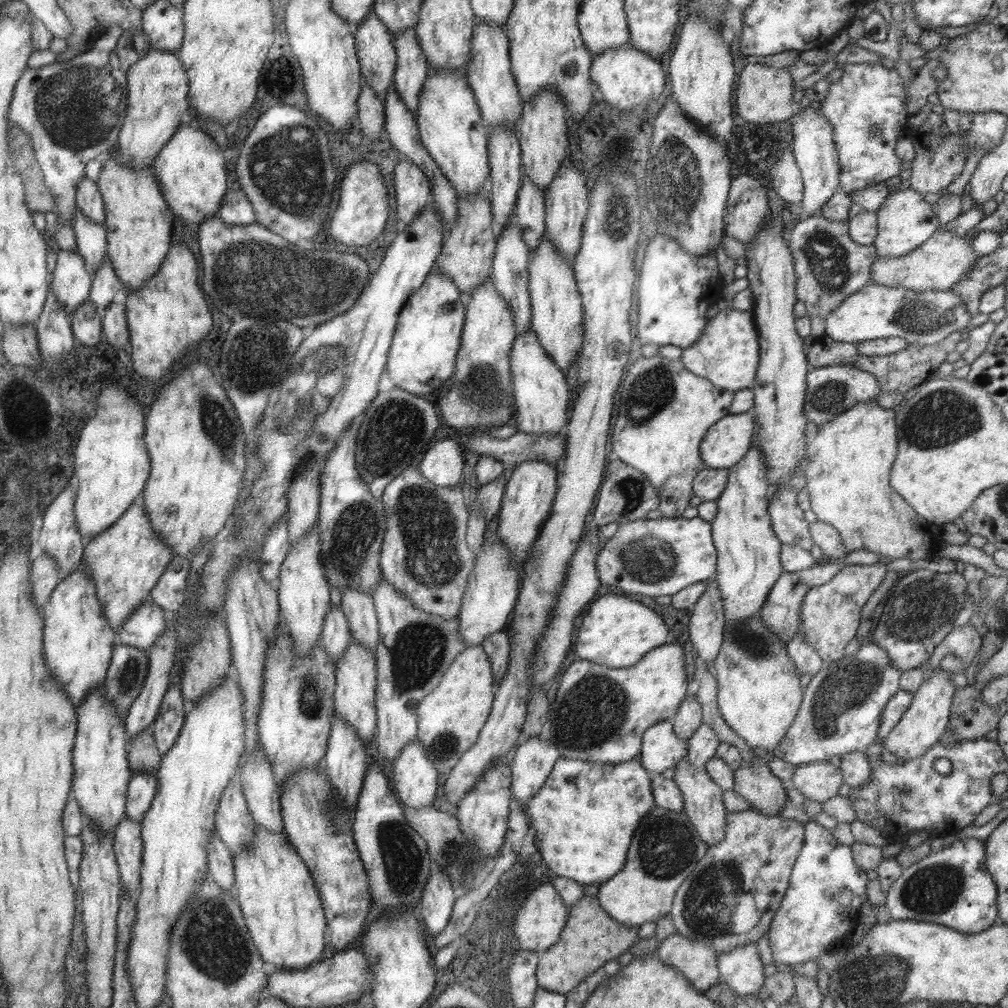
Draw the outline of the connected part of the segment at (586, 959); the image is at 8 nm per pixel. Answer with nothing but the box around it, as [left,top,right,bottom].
[537,895,639,994]

